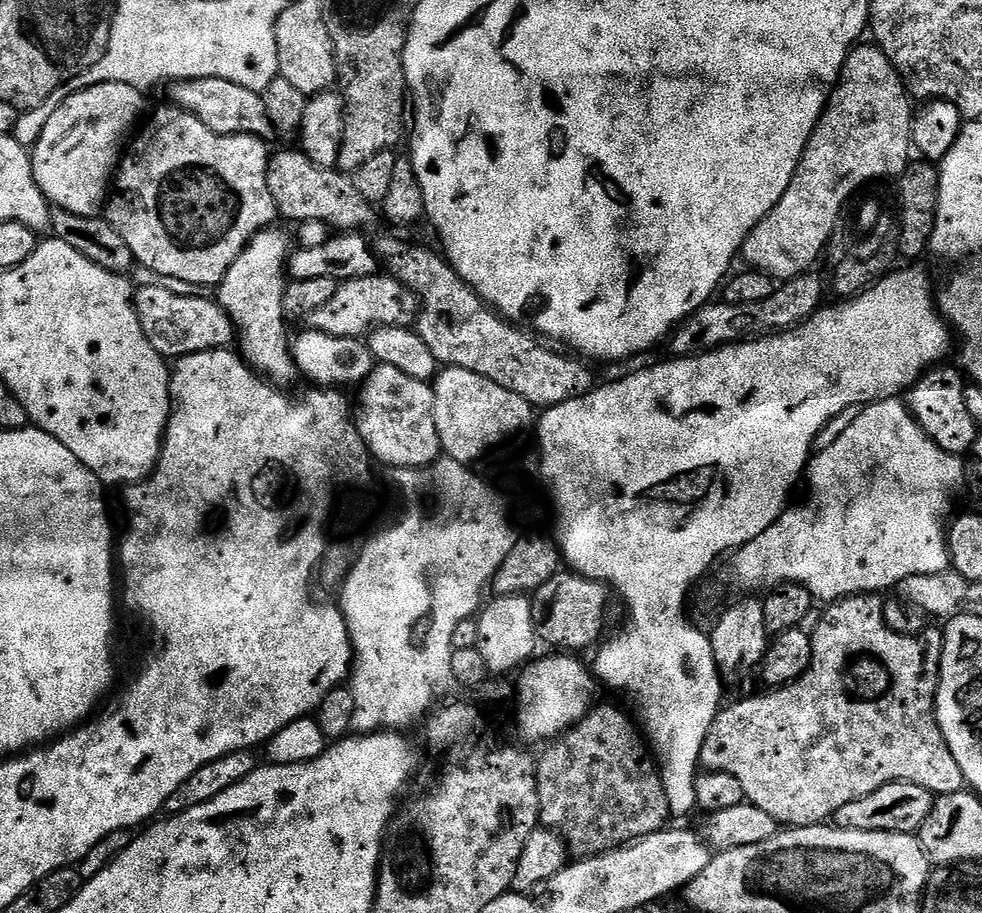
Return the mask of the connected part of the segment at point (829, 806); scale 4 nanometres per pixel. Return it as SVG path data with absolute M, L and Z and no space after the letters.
M865 594L862 596L847 596L845 600L832 602L823 609L823 616L818 628L812 637L812 661L806 670L806 674L802 674L802 678L798 678L794 683L786 685L784 688L773 688L771 690L761 691L761 696L748 696L745 700L740 700L737 704L721 707L718 715L714 718L714 722L710 726L710 730L706 734L706 742L702 742L702 754L700 755L700 764L710 772L725 772L726 774L734 774L734 778L738 778L738 782L742 782L742 790L744 791L744 799L747 803L758 806L762 810L766 810L766 814L770 814L775 818L777 825L787 826L790 828L808 828L811 824L824 824L831 821L832 815L841 808L846 806L846 802L858 802L858 798L866 798L866 794L874 794L874 790L878 790L878 786L886 786L894 782L910 782L918 786L926 786L926 790L930 790L936 796L945 796L946 794L954 794L955 792L965 791L966 781L962 774L962 766L958 766L958 762L954 762L954 754L950 754L950 746L946 746L946 738L942 734L942 730L936 721L936 694L940 686L940 659L942 658L942 650L944 649L944 633L939 627L929 626L919 634L905 634L891 628L884 617L885 601L876 594Z

